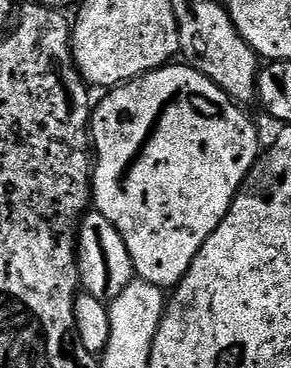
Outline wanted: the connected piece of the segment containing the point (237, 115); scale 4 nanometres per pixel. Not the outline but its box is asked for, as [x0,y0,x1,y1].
[91,63,263,291]

